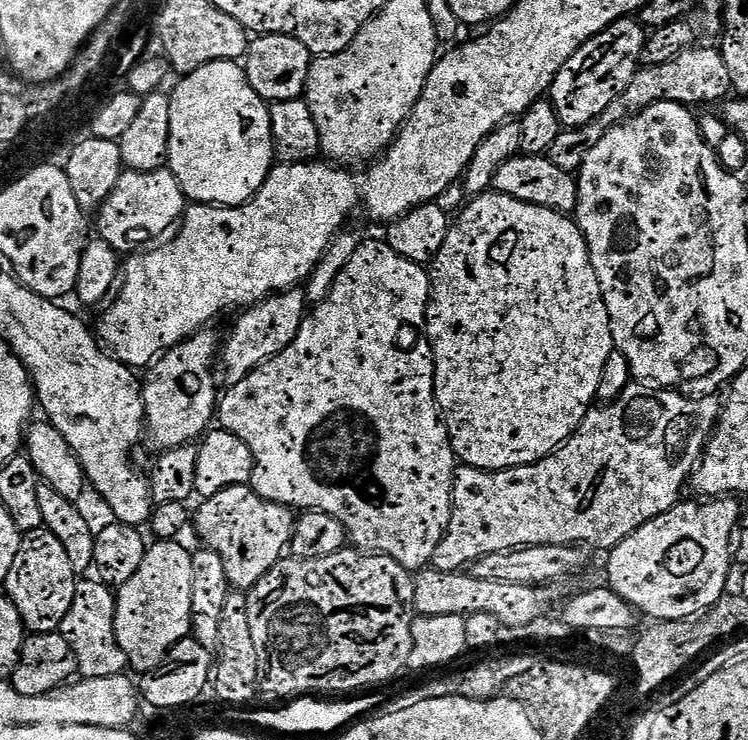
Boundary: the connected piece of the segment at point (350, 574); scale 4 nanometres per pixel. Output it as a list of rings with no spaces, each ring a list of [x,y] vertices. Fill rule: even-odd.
[[[345,550],[326,554],[326,558],[297,560],[285,558],[279,560],[265,576],[247,593],[248,613],[250,614],[250,634],[254,637],[254,646],[258,649],[260,663],[260,692],[273,696],[276,702],[288,702],[293,698],[304,698],[309,694],[352,694],[355,688],[372,690],[377,686],[387,685],[400,671],[408,668],[408,659],[412,649],[412,621],[414,619],[413,573],[401,566],[394,558],[379,554],[369,554],[363,550]]]

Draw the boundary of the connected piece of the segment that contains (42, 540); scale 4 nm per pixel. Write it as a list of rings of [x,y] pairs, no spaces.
[[[43,527],[23,533],[14,566],[10,566],[10,574],[3,587],[8,599],[18,606],[18,614],[22,614],[22,622],[29,633],[54,632],[70,611],[77,583],[78,575],[71,565],[70,554],[59,538]]]

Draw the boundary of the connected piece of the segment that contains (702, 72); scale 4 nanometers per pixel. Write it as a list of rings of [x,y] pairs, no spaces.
[[[690,47],[682,54],[678,54],[678,58],[670,58],[670,62],[642,66],[634,74],[630,86],[626,86],[626,90],[622,90],[622,94],[614,98],[614,102],[606,106],[606,110],[602,110],[598,119],[581,128],[569,128],[558,134],[558,142],[554,142],[550,159],[562,170],[573,174],[579,173],[582,162],[586,162],[586,154],[590,154],[590,150],[594,150],[594,146],[602,142],[602,138],[611,128],[642,114],[642,110],[658,102],[678,102],[697,106],[696,104],[712,104],[720,99],[723,101],[732,92],[726,62],[722,58],[719,47],[700,47]]]

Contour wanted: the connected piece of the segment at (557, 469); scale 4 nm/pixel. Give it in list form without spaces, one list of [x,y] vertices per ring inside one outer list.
[[[633,382],[622,390],[617,400],[605,403],[603,406],[594,406],[586,414],[584,421],[576,427],[576,433],[569,440],[565,440],[555,452],[549,456],[543,456],[537,464],[527,464],[517,468],[507,468],[501,472],[485,472],[482,468],[469,468],[460,466],[456,469],[456,480],[452,483],[452,517],[448,523],[446,534],[434,550],[430,561],[431,567],[443,572],[458,572],[467,569],[477,560],[486,558],[488,554],[499,552],[512,552],[516,548],[533,548],[534,546],[546,546],[547,544],[566,544],[569,546],[589,546],[611,550],[618,542],[622,542],[638,526],[666,514],[676,504],[681,503],[680,491],[686,488],[691,481],[692,473],[696,471],[696,465],[704,457],[704,450],[708,447],[708,439],[716,430],[716,424],[720,421],[722,404],[716,396],[701,396],[693,398],[685,396],[679,390],[657,390],[644,382]]]

